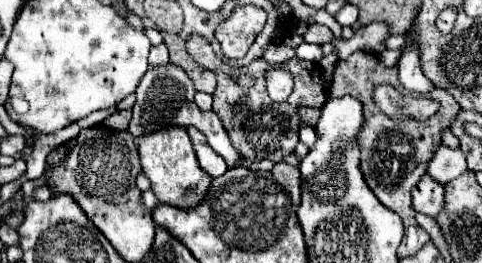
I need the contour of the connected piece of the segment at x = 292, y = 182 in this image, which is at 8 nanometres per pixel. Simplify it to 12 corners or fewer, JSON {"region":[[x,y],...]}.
{"region":[[280,161],[272,175],[296,207],[300,203],[300,169]]}

